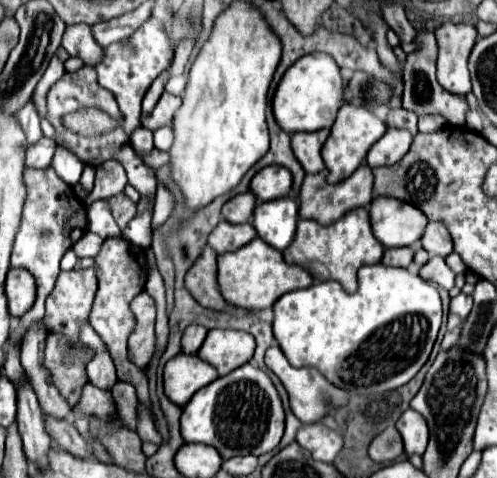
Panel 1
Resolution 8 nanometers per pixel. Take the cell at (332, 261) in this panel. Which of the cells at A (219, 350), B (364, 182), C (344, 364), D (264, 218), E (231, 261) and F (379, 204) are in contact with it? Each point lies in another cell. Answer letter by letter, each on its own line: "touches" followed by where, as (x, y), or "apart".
A: apart
B: touches (336, 220)
C: touches (356, 279)
D: touches (293, 235)
E: touches (298, 265)
F: touches (371, 230)

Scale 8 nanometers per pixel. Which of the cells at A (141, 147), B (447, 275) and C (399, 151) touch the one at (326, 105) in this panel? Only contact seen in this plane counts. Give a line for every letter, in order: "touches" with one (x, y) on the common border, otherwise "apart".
A: apart
B: apart
C: apart

